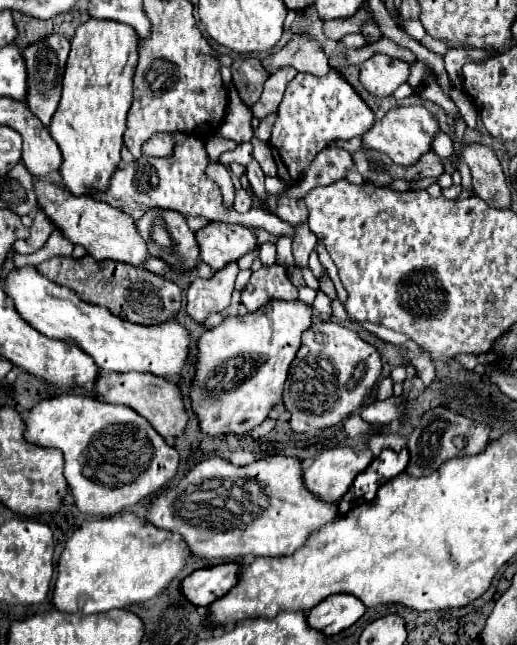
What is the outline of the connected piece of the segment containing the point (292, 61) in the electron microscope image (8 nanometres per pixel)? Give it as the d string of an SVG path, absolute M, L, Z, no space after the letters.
M296 32L282 50L268 54L262 64L268 68L268 72L276 72L282 66L294 66L298 72L324 74L330 68L320 42L304 32Z

